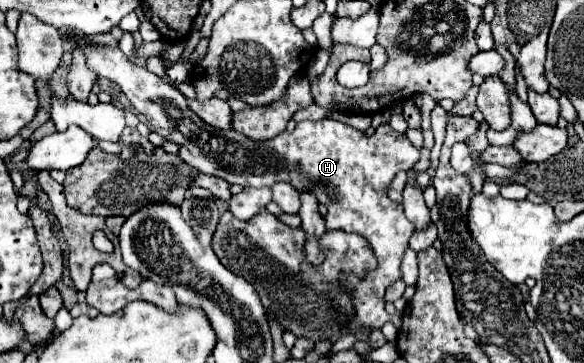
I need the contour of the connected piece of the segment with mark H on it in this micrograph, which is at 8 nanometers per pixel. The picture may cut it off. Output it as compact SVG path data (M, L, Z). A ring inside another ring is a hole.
M65 29L65 33L69 35L65 49L81 51L87 57L87 67L91 71L117 83L155 133L181 145L179 155L191 167L199 169L201 173L221 177L231 185L237 183L241 187L271 187L275 181L289 181L291 185L295 185L295 189L305 189L307 185L319 199L319 203L327 205L327 229L341 229L363 235L371 243L379 261L377 269L365 279L351 275L343 277L345 285L353 293L353 305L357 309L355 321L351 321L347 333L355 333L363 325L377 329L387 321L397 321L397 317L385 313L383 295L393 281L401 279L401 257L409 247L409 237L415 231L415 225L403 215L403 205L391 201L387 193L395 175L399 171L409 171L419 159L417 147L413 147L403 133L393 131L385 123L377 127L373 135L365 135L363 131L357 131L347 123L321 119L301 121L297 123L293 133L281 133L271 141L255 143L235 129L223 133L199 121L199 117L189 109L187 97L173 83L157 77L145 67L131 63L119 47L93 43L75 29Z

